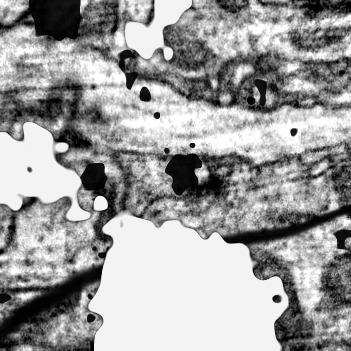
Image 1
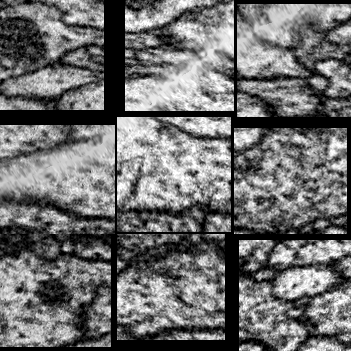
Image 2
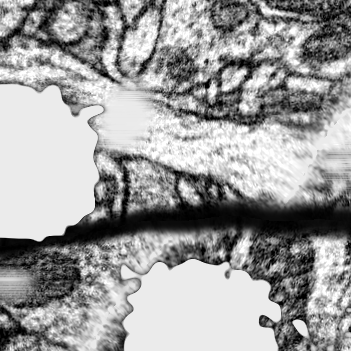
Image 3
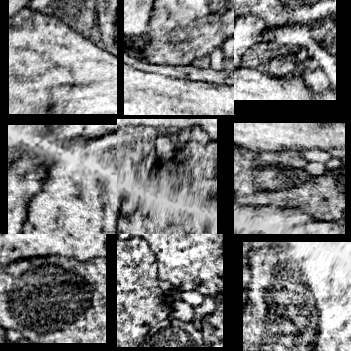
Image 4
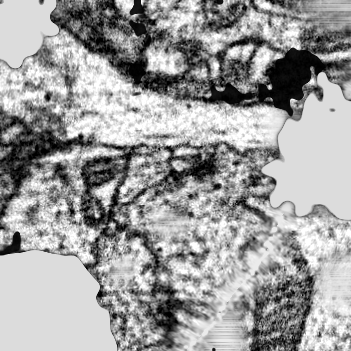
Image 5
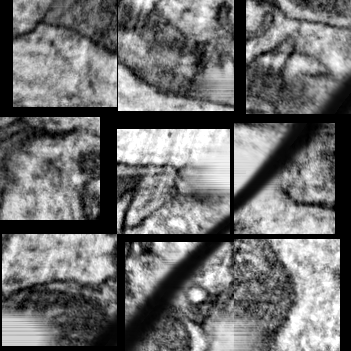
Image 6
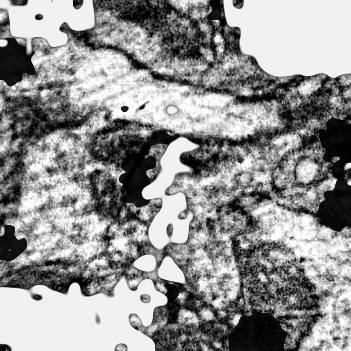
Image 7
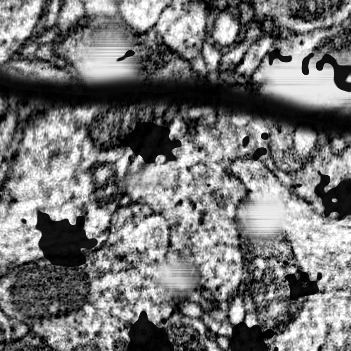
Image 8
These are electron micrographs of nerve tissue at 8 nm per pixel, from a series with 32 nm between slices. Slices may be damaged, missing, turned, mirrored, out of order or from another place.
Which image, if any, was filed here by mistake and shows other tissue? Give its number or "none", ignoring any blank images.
2

